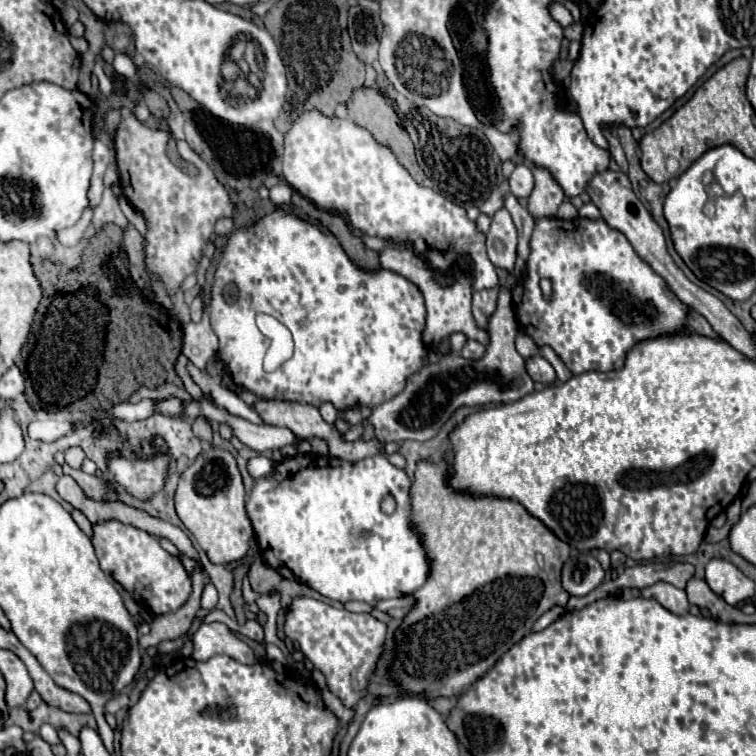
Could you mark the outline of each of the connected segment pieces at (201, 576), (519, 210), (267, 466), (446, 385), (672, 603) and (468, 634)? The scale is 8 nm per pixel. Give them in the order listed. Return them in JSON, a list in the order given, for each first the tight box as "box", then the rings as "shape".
[{"box":[139,571,209,649],"shape":[[[195,571],[191,575],[191,579],[193,579],[193,591],[191,591],[191,597],[187,599],[187,603],[171,615],[157,615],[153,619],[151,633],[139,637],[139,645],[143,649],[147,649],[151,645],[159,645],[159,641],[163,641],[163,639],[177,639],[191,629],[197,611],[201,609],[199,599],[201,599],[203,585],[209,581],[209,577],[205,571]]]},{"box":[503,193,533,279],"shape":[[[511,193],[505,195],[503,207],[511,213],[513,223],[515,223],[515,227],[517,227],[517,233],[519,233],[517,263],[515,263],[515,271],[513,271],[513,275],[519,279],[519,275],[523,275],[523,271],[525,271],[525,263],[527,263],[527,257],[529,257],[529,237],[531,237],[531,231],[533,231],[533,217],[531,217],[531,213],[517,201],[517,197],[511,195]]]},{"box":[247,455,275,479],"shape":[[[259,455],[259,457],[249,459],[249,465],[247,465],[247,467],[249,467],[249,473],[251,473],[255,479],[261,479],[261,477],[269,477],[269,475],[271,475],[275,463],[273,463],[269,457]]]},{"box":[363,285,533,443],"shape":[[[501,285],[497,309],[487,317],[490,343],[487,353],[479,361],[467,361],[461,355],[443,355],[437,363],[423,367],[407,379],[405,389],[387,403],[381,403],[371,411],[363,425],[375,429],[375,439],[385,443],[401,443],[405,439],[427,441],[439,427],[453,415],[461,405],[487,405],[487,403],[511,403],[533,391],[533,381],[525,373],[525,359],[515,351],[517,321],[513,315],[511,291],[507,285]]]},{"box":[641,583,689,615],"shape":[[[655,583],[651,587],[645,587],[641,589],[641,595],[647,597],[647,599],[657,599],[659,603],[663,603],[663,607],[667,607],[671,613],[675,615],[687,615],[689,613],[689,601],[687,601],[687,595],[683,589],[677,589],[669,583]]]},{"box":[387,461,569,703],"shape":[[[439,461],[439,463],[419,463],[417,465],[417,477],[413,479],[411,495],[409,495],[409,501],[411,501],[411,527],[419,535],[421,545],[425,549],[425,555],[429,559],[429,577],[427,577],[423,587],[419,587],[417,591],[413,591],[409,595],[409,597],[415,599],[415,605],[403,617],[403,621],[397,627],[397,633],[395,633],[395,645],[397,645],[395,647],[395,657],[393,657],[391,665],[387,667],[389,679],[391,679],[391,683],[401,687],[401,695],[425,699],[429,703],[433,699],[437,699],[437,697],[449,697],[449,699],[457,697],[461,689],[469,687],[475,679],[479,679],[485,671],[489,671],[493,667],[493,663],[511,645],[515,645],[519,639],[523,639],[531,631],[535,619],[539,619],[553,605],[565,607],[565,603],[569,599],[569,593],[561,585],[561,567],[563,567],[563,563],[569,557],[567,543],[555,539],[555,535],[551,535],[551,531],[547,531],[547,527],[543,527],[543,523],[539,523],[539,519],[531,519],[531,515],[527,515],[527,511],[523,511],[523,507],[519,507],[519,503],[511,503],[509,499],[475,499],[475,497],[465,495],[465,493],[455,493],[449,485],[445,485],[445,473],[447,471],[449,471],[449,465],[445,461]]]}]

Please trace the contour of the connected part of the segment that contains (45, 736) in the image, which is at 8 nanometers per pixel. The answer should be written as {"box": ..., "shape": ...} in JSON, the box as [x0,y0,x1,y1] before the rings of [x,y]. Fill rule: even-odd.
{"box":[39,723,61,745],"shape":[[[43,723],[43,725],[41,725],[41,729],[39,729],[39,737],[41,737],[43,741],[47,741],[49,745],[55,745],[55,743],[61,741],[61,739],[57,737],[57,730],[53,725],[49,725],[49,723]]]}

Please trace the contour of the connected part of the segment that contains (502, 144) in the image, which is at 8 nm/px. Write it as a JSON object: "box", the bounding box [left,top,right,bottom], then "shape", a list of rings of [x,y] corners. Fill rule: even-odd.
{"box":[487,125,519,161],"shape":[[[513,125],[513,129],[507,133],[501,133],[497,129],[493,129],[493,131],[487,129],[487,137],[489,137],[493,149],[497,151],[497,155],[501,157],[501,161],[515,157],[517,149],[519,149],[519,125]]]}

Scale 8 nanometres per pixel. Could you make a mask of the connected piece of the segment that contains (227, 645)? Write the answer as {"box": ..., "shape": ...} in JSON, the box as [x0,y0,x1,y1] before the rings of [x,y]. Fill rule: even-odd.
{"box":[193,623,255,663],"shape":[[[209,623],[201,625],[197,633],[193,635],[193,659],[203,661],[211,655],[231,655],[233,659],[239,659],[241,663],[253,663],[255,655],[249,645],[243,643],[225,623]]]}

